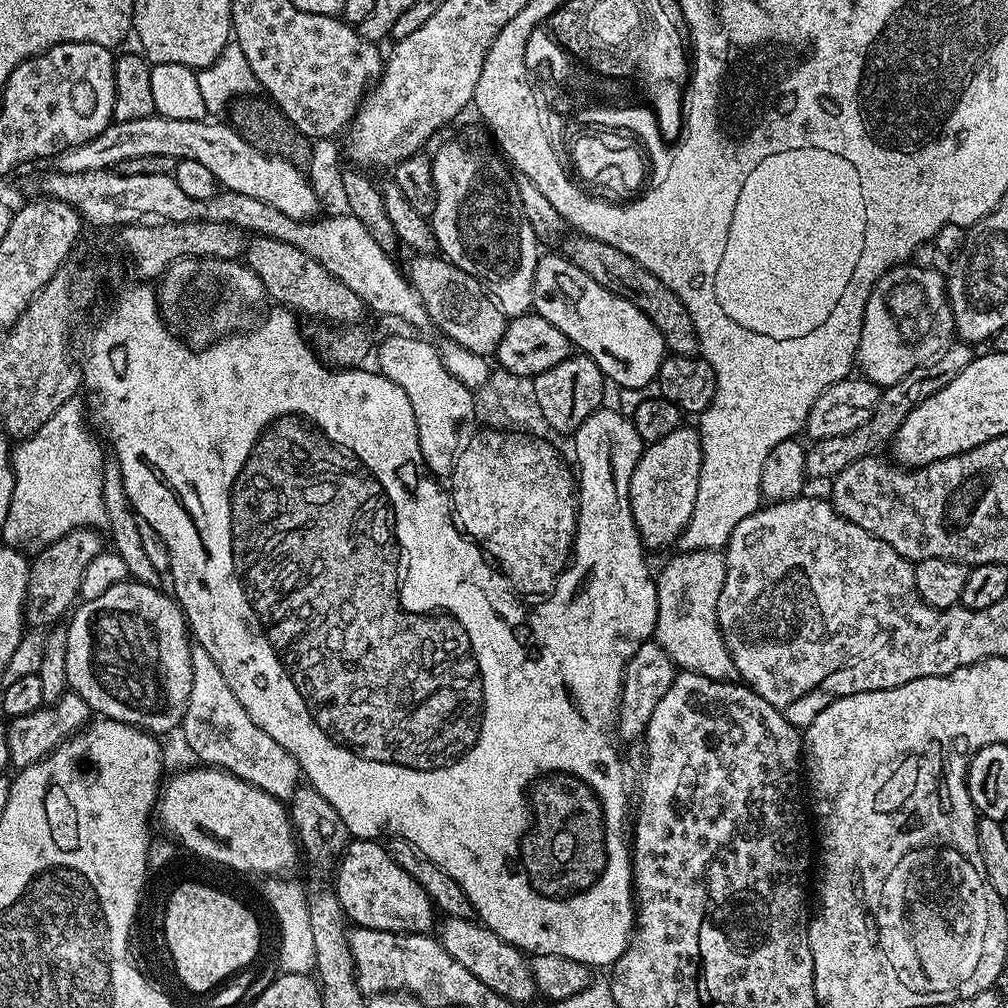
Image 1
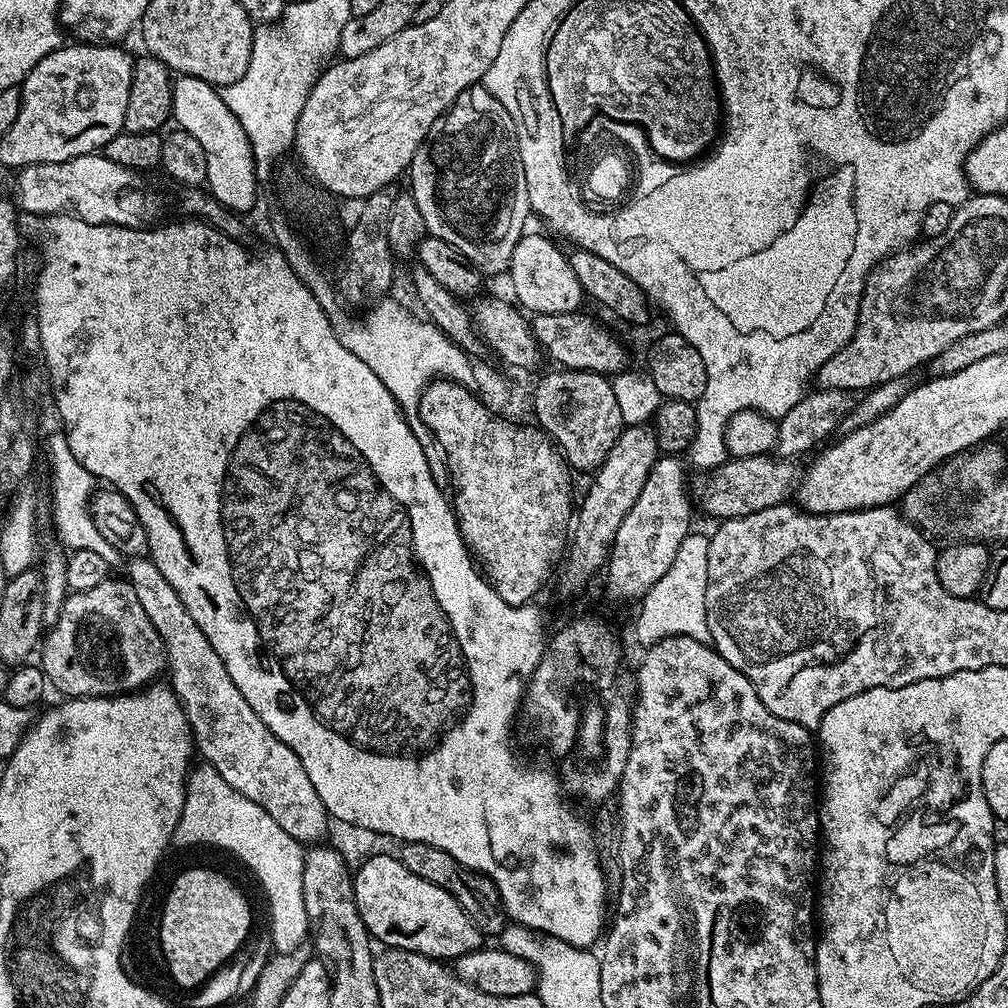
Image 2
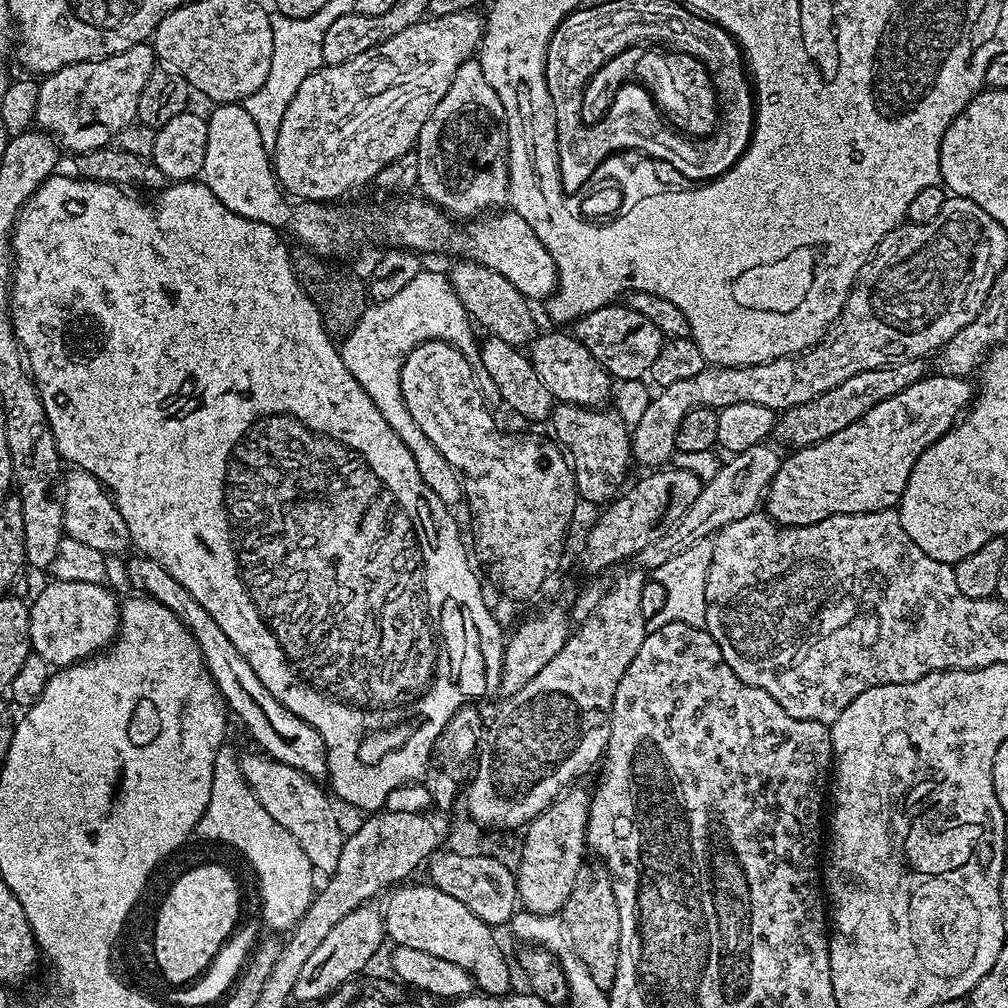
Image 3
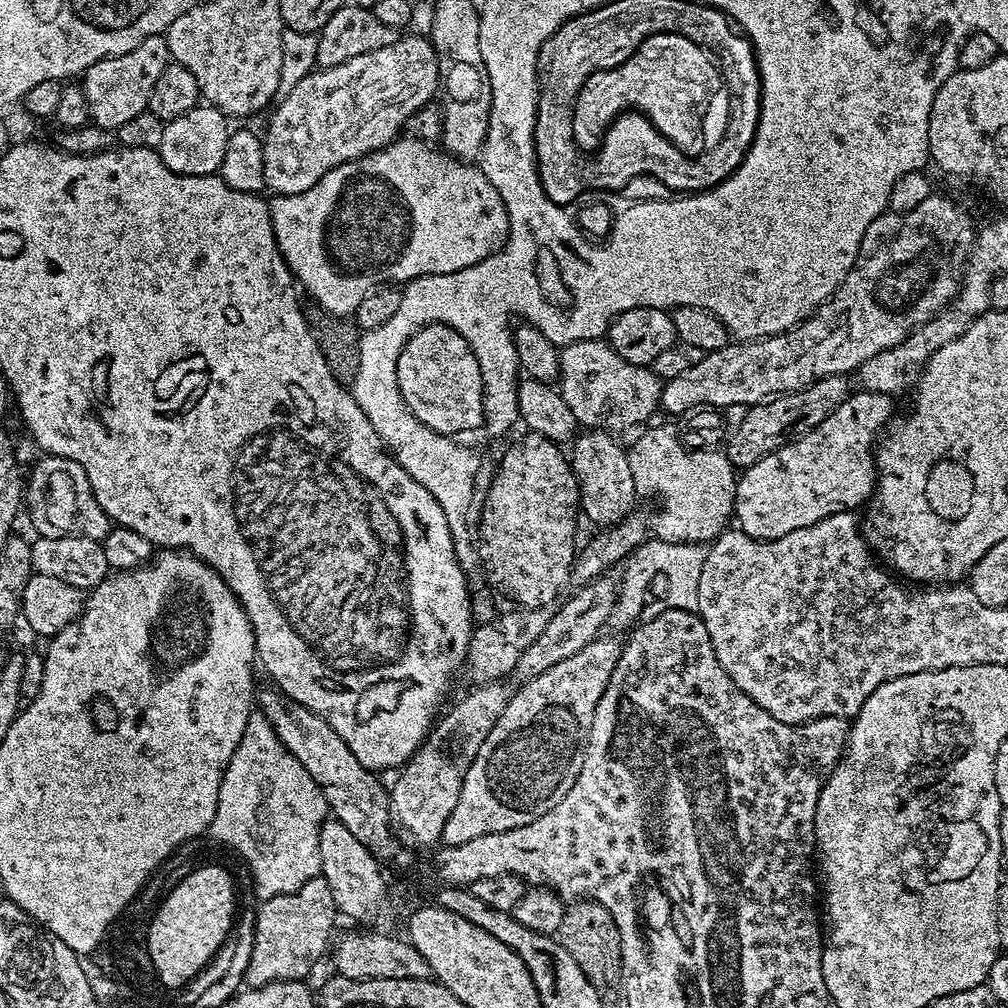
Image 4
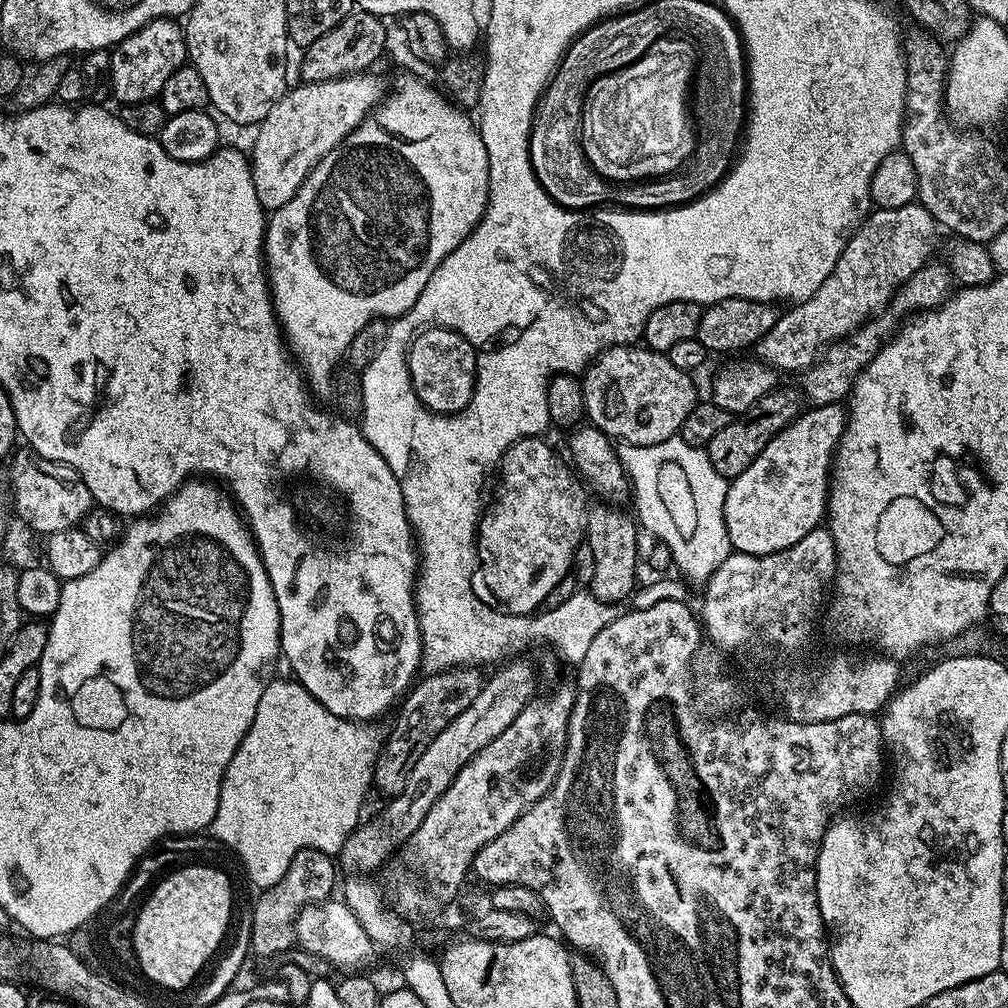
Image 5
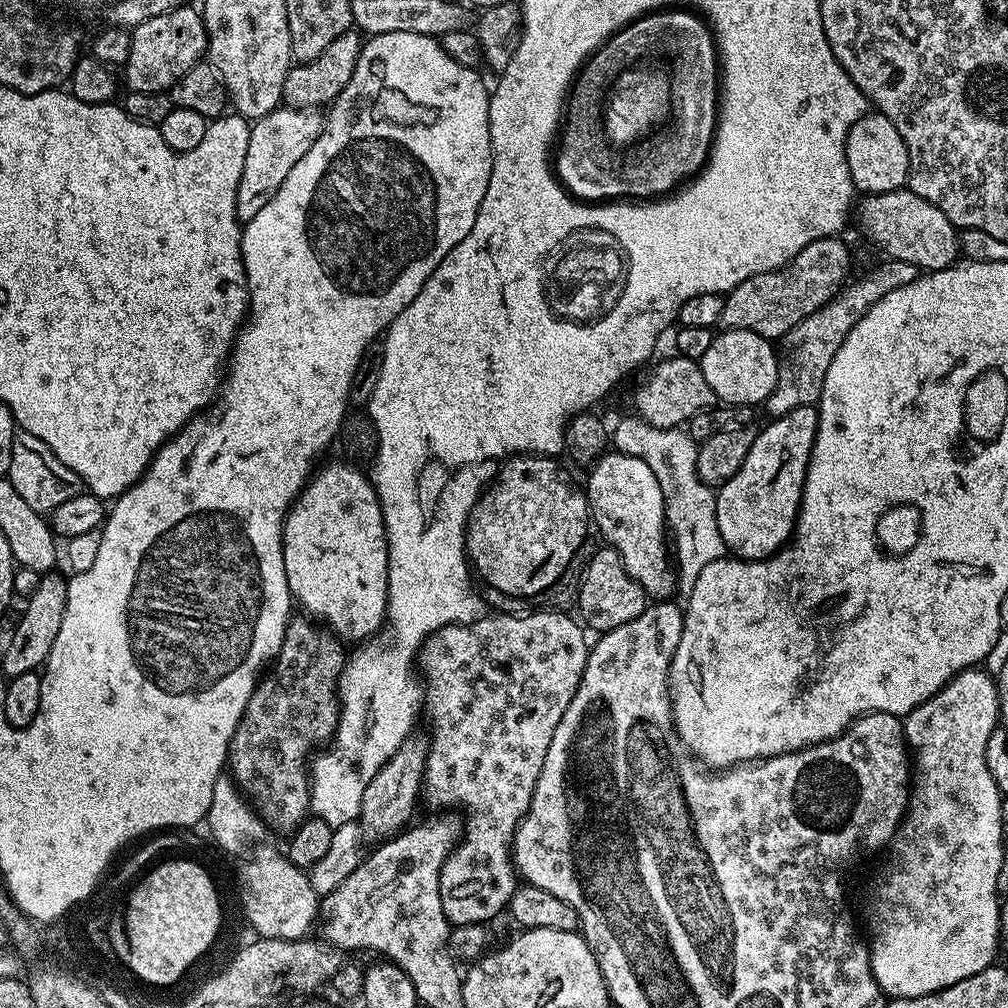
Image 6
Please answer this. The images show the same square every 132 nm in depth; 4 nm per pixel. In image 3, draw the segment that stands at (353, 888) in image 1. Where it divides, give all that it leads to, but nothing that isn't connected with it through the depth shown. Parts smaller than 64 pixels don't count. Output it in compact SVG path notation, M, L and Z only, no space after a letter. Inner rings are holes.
M405 883L396 886L387 893L388 905L383 905L384 930L389 941L396 946L414 946L414 950L426 950L426 954L434 954L438 958L446 958L446 962L456 962L472 976L472 983L483 995L503 996L512 984L512 972L508 969L508 960L496 941L493 929L482 918L475 916L458 898L450 898L450 894L442 894L442 890L432 887L431 883Z

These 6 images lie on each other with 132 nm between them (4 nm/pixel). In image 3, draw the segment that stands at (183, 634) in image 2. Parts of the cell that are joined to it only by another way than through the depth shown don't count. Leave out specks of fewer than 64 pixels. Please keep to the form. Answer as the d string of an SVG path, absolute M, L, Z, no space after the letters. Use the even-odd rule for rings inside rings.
M255 755L241 763L244 781L252 787L252 793L258 802L262 802L266 814L270 814L278 826L294 834L298 846L302 846L302 854L310 858L313 869L317 873L322 872L324 876L331 875L337 869L346 837L335 821L329 795L326 792L324 794L319 787L321 785L311 776L273 760L271 756Z

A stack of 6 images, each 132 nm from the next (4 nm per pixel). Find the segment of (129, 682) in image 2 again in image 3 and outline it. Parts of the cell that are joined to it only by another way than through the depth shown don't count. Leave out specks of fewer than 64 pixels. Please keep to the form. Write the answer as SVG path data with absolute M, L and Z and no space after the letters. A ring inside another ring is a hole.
M49 579L49 584L30 600L30 642L32 651L37 652L53 669L69 668L80 660L87 660L104 651L115 641L122 619L122 604L115 592L104 584L94 582L62 582Z

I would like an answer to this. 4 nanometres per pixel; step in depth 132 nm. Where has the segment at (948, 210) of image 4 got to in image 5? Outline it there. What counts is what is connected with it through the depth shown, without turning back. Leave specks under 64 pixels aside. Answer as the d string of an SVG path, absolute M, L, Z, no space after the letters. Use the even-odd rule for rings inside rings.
M918 202L907 204L898 210L876 208L861 224L860 229L853 232L850 242L846 242L846 250L842 250L838 262L834 262L834 270L830 270L826 282L822 282L822 286L814 290L809 300L793 303L789 312L784 310L779 313L774 326L754 345L755 359L780 374L805 372L810 365L816 363L828 345L849 336L855 328L873 319L891 305L892 297L900 291L904 283L933 259L932 243L936 240L936 232L938 233L938 225L935 218Z

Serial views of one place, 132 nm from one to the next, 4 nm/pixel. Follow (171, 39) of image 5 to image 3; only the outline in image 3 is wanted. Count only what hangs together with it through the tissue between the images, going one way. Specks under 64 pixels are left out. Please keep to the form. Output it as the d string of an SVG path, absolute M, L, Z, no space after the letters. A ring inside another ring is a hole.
M145 42L130 46L130 50L122 50L101 60L78 62L57 72L49 72L39 81L36 124L51 134L61 149L68 151L69 148L72 154L109 147L115 141L118 130L136 120L142 86L146 86L146 78L150 78L150 74L155 72L157 67L156 51L153 50L151 43Z

